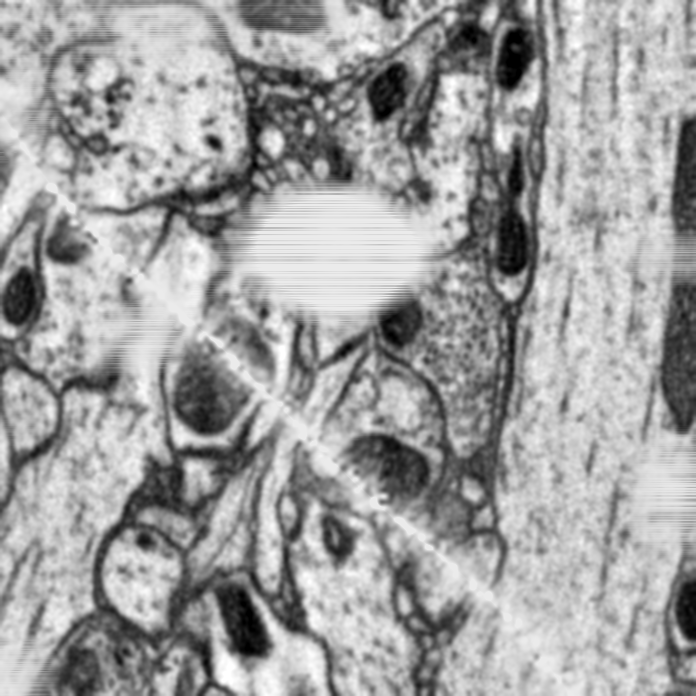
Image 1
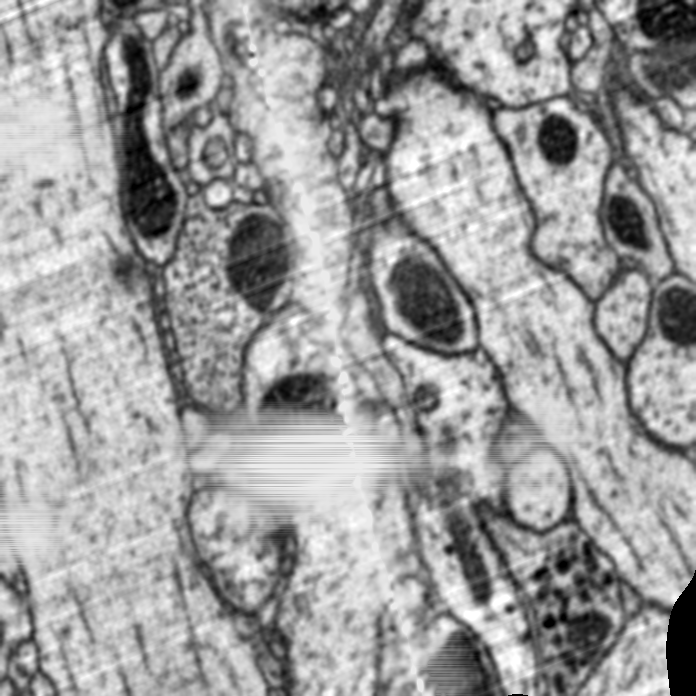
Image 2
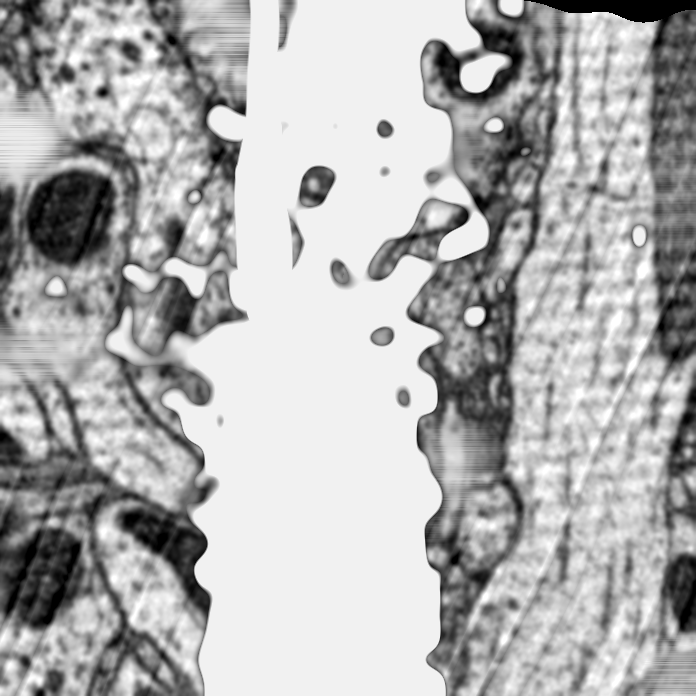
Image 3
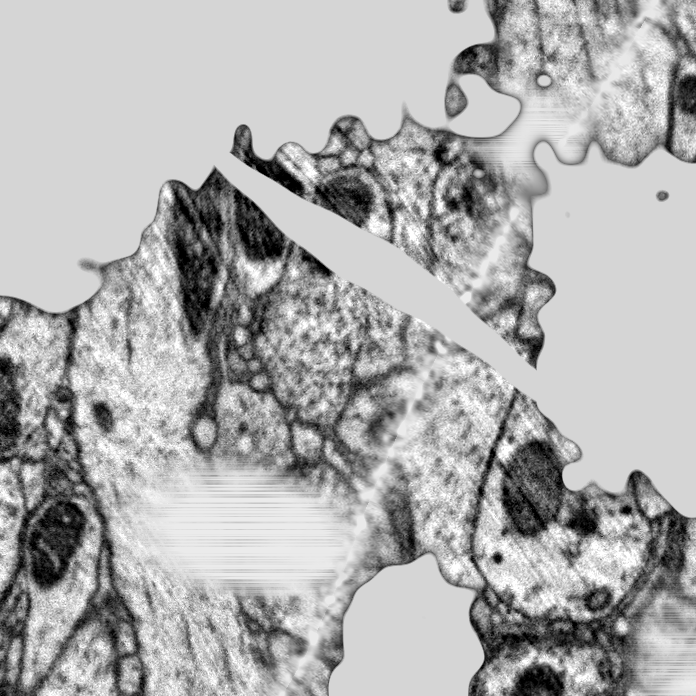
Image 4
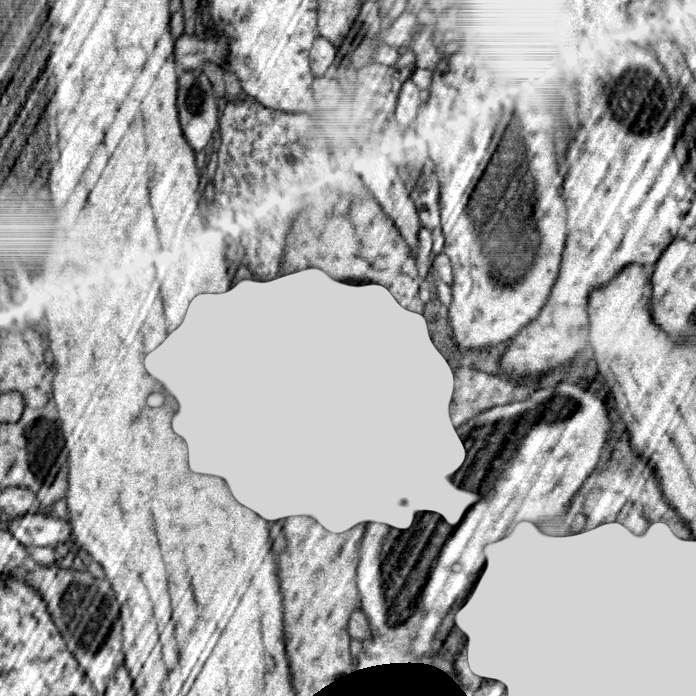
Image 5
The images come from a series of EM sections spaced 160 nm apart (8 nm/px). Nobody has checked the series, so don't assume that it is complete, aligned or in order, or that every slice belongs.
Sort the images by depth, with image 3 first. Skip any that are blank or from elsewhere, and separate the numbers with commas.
3, 5, 1, 2, 4

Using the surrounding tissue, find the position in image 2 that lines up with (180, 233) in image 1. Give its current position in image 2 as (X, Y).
(463, 139)

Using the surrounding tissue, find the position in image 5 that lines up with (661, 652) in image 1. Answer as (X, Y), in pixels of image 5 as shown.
(74, 486)

